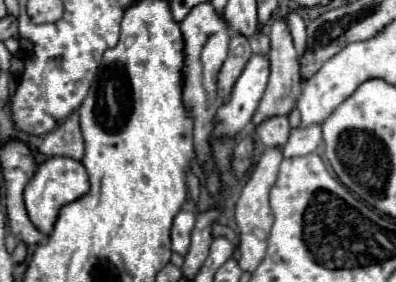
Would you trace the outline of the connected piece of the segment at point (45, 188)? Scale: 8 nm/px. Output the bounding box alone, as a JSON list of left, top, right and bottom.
[25,157,89,235]

